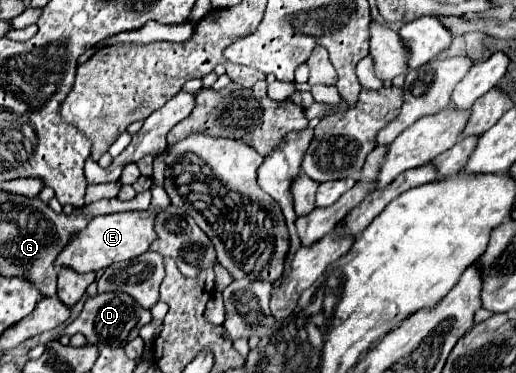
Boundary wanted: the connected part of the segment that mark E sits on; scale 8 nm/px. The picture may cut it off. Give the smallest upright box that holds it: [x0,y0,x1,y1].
[57,187,169,273]

